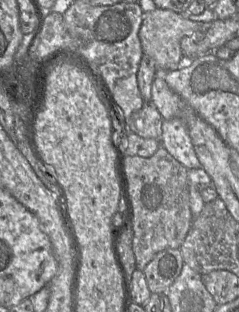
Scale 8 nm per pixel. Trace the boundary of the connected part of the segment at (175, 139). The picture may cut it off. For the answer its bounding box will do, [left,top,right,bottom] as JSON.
[161,120,201,169]

